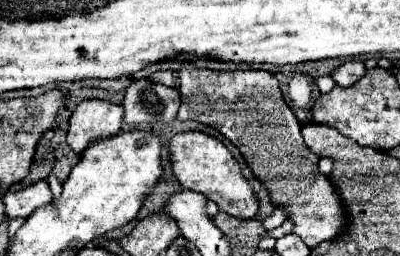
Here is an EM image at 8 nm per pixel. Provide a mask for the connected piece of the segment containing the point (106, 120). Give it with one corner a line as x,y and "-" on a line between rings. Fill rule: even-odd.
86,99
70,117
66,143
80,155
90,141
106,137
106,133
118,133
122,129
122,117
124,109
120,105
102,99

